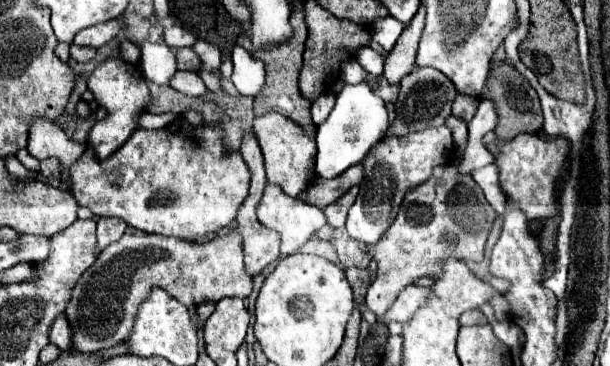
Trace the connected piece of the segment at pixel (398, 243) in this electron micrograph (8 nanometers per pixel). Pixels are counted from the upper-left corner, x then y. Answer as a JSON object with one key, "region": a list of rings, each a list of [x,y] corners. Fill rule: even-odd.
{"region":[[[452,163],[436,167],[428,181],[406,193],[386,235],[378,245],[370,247],[370,255],[378,261],[378,273],[366,293],[366,307],[382,319],[404,287],[414,285],[420,277],[438,275],[444,259],[482,261],[494,219],[496,211],[470,175],[458,173],[458,167]]]}

